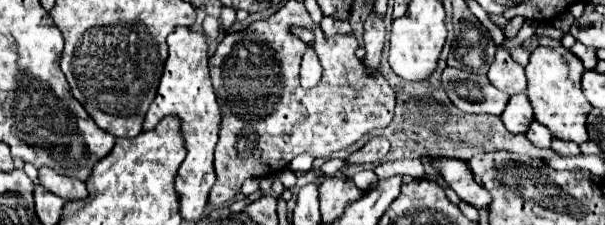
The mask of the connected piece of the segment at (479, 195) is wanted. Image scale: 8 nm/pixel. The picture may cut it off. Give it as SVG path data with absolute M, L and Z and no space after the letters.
M436 159L434 169L446 179L456 195L476 209L488 209L492 203L490 193L474 181L470 167L460 159Z

